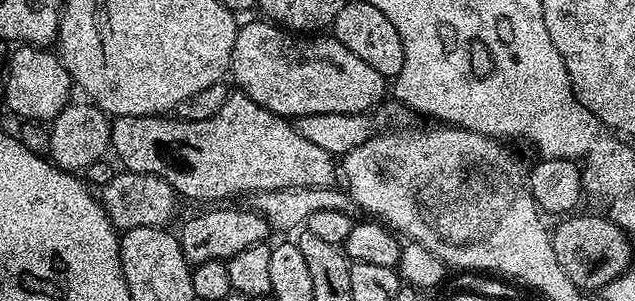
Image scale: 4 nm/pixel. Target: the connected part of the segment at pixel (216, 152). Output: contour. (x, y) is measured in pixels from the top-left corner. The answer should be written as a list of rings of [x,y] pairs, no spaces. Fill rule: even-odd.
[[[232,90],[228,93],[228,101],[222,106],[218,114],[212,118],[206,118],[205,121],[188,121],[181,118],[169,118],[167,115],[162,116],[117,116],[111,121],[112,123],[112,142],[111,151],[116,156],[115,159],[129,172],[145,172],[154,174],[166,182],[170,182],[172,189],[181,197],[188,200],[216,200],[212,202],[224,202],[227,196],[232,196],[235,192],[248,192],[255,194],[258,192],[269,192],[270,190],[282,190],[283,188],[322,188],[333,183],[332,172],[334,176],[334,158],[322,146],[314,146],[314,142],[309,142],[307,138],[302,138],[298,134],[295,123],[289,122],[283,116],[275,116],[270,110],[258,106],[246,93],[239,90]]]

